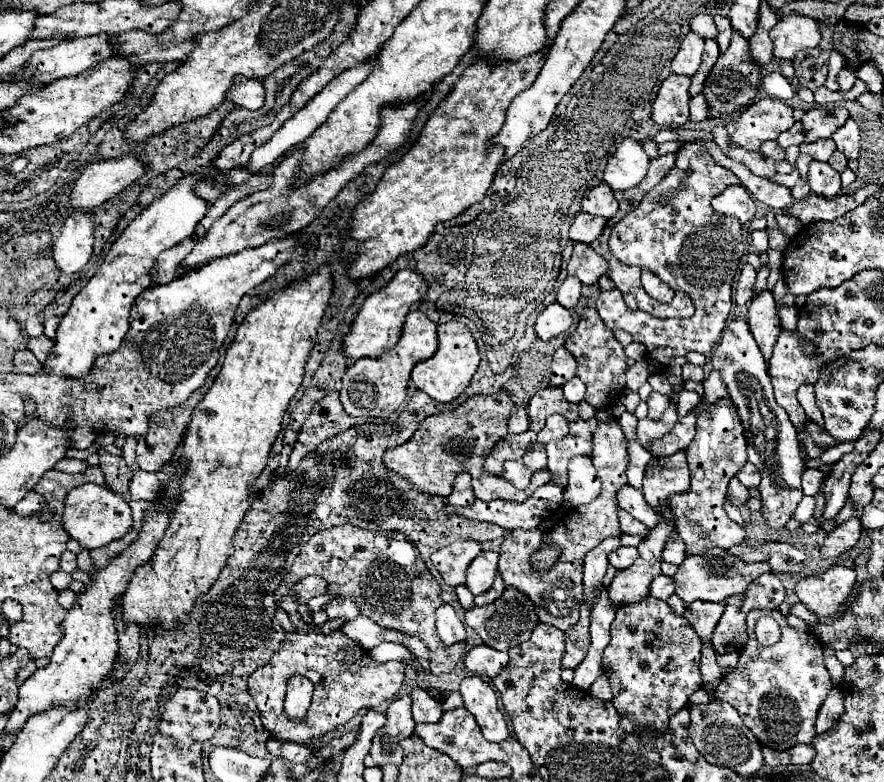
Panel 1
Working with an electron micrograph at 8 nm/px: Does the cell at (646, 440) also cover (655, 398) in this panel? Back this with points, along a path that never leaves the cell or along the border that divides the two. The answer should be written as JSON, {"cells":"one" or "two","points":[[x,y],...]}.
{"cells":"two","points":[[648,416],[651,420],[660,420],[661,416],[663,416],[663,414],[666,411],[668,411],[674,399]]}

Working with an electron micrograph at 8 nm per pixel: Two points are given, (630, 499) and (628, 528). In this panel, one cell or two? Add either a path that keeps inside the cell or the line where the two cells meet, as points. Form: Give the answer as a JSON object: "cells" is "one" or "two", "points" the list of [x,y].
{"cells":"two","points":[[620,509],[628,512],[633,518],[645,524],[649,529]]}

